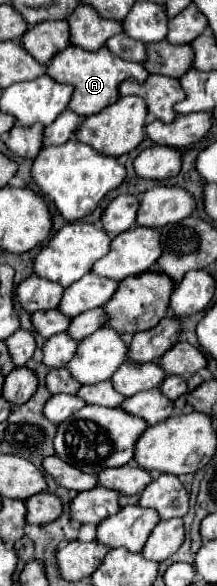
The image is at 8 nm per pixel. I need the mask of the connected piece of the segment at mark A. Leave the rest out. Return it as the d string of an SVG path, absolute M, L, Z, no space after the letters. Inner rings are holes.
M70 46L52 58L52 62L48 66L48 76L62 82L62 84L74 84L74 96L70 100L70 108L74 112L78 112L80 116L90 116L90 114L96 114L110 104L114 104L120 98L118 86L124 80L134 78L136 82L144 82L150 74L146 72L146 68L142 64L122 60L122 58L114 56L108 48L88 52L84 48Z

